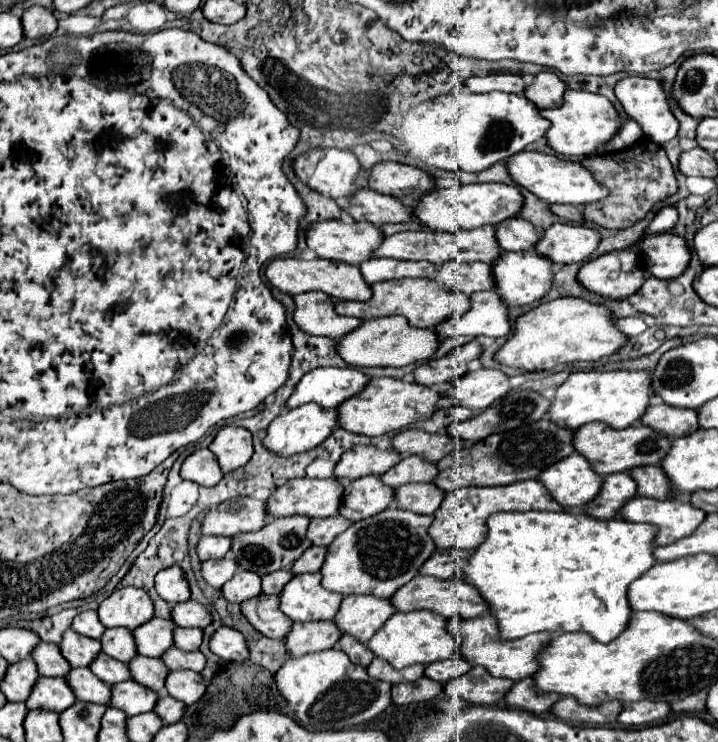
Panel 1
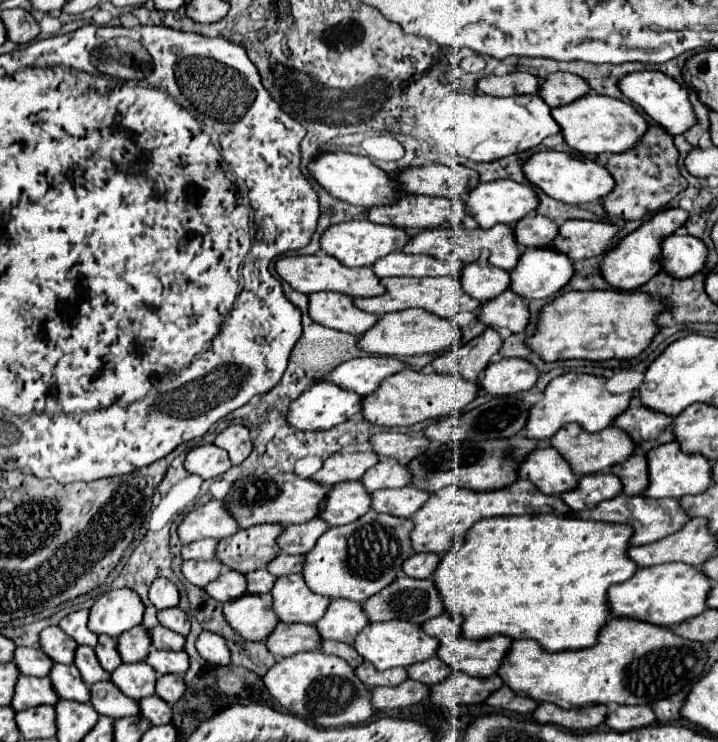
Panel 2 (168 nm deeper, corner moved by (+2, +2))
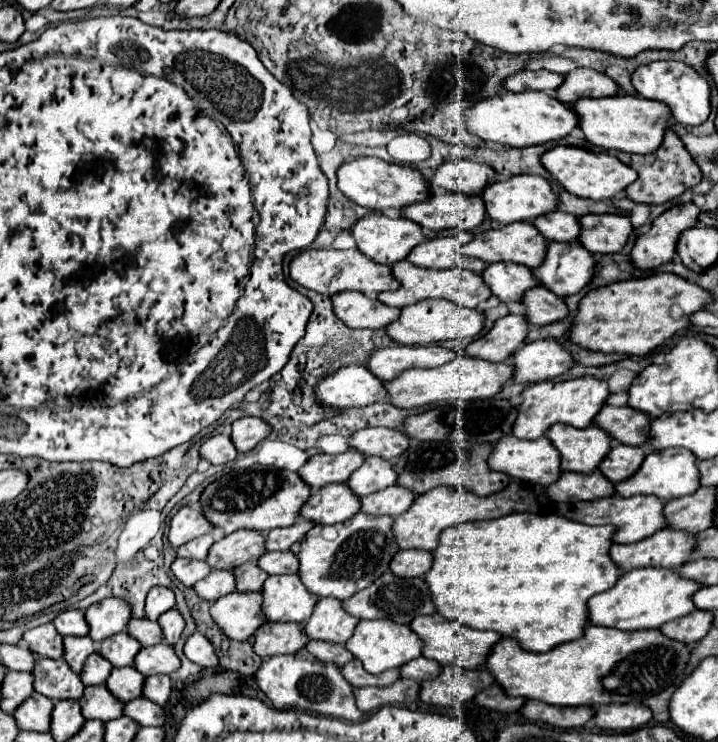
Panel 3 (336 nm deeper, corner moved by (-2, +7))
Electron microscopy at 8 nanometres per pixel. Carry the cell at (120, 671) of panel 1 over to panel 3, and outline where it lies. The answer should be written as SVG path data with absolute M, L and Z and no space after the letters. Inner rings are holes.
M66 636L64 638L64 660L70 662L70 668L76 672L76 674L82 674L82 668L84 668L84 662L86 658L96 652L96 644L84 636L84 638L76 638L76 636Z

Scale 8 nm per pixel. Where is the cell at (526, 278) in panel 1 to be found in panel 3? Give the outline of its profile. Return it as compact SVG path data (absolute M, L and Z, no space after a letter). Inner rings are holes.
M548 242L544 262L532 270L540 286L556 296L570 296L582 290L594 276L596 262L578 242Z

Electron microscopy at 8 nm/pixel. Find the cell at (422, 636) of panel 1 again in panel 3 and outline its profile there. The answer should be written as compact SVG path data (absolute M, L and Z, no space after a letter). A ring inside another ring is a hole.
M360 620L352 638L346 642L346 648L358 658L370 674L380 674L390 668L400 668L406 662L422 656L422 640L406 624L396 624L390 620Z

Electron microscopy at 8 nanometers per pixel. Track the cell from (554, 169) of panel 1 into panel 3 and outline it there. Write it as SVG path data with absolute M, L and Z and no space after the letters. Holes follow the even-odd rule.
M556 146L546 150L540 156L540 162L570 194L590 200L610 200L638 178L636 170L622 164L616 156L608 152L590 152L576 146Z

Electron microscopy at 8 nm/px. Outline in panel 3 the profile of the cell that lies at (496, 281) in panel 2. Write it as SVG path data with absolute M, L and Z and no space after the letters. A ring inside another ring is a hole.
M488 264L480 276L484 278L492 294L498 296L502 302L520 302L526 290L538 286L538 280L530 272L530 268L518 264Z

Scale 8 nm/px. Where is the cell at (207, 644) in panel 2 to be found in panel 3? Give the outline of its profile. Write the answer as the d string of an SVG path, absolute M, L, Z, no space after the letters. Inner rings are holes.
M194 632L188 640L186 640L186 646L184 646L184 652L186 656L204 666L204 668L212 668L212 666L218 666L218 654L214 650L214 644L200 632Z

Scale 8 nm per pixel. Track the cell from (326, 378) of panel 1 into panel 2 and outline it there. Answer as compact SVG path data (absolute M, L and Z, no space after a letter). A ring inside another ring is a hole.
M368 355L368 357L344 361L340 367L336 367L324 379L338 383L340 387L344 387L348 391L356 391L358 395L364 397L364 395L372 393L388 375L394 375L404 369L410 369L410 365L400 359Z

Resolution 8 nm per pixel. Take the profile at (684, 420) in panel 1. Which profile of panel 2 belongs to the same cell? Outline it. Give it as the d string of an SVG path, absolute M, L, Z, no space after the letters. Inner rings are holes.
M628 407L628 411L618 415L618 419L612 425L628 433L636 447L646 453L658 445L674 441L670 423L672 419L664 413L650 411L646 407Z

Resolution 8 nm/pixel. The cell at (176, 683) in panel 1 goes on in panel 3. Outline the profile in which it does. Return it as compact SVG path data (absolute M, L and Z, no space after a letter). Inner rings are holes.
M158 674L158 676L150 676L146 680L146 690L144 690L144 696L150 698L152 702L164 706L170 698L170 692L172 692L172 684L170 684L170 676L166 674Z

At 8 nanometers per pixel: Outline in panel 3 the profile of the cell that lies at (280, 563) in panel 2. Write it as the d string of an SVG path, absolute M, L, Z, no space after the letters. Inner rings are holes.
M266 552L260 560L258 566L264 568L268 574L294 574L298 572L298 558L288 552Z

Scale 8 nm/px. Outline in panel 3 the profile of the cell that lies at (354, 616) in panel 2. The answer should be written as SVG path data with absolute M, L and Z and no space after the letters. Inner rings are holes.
M320 598L304 630L312 640L328 640L344 644L354 634L356 624L358 618L348 614L342 602L338 602L338 598Z

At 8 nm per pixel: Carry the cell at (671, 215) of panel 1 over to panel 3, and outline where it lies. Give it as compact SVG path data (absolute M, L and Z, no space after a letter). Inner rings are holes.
M692 202L690 204L678 204L666 212L662 212L650 226L648 232L640 234L634 242L634 248L630 252L630 260L634 264L634 268L638 270L654 270L666 262L672 260L674 252L676 252L676 240L678 236L686 230L686 228L692 228L696 222L698 222L698 214L700 214L700 208L696 208Z

